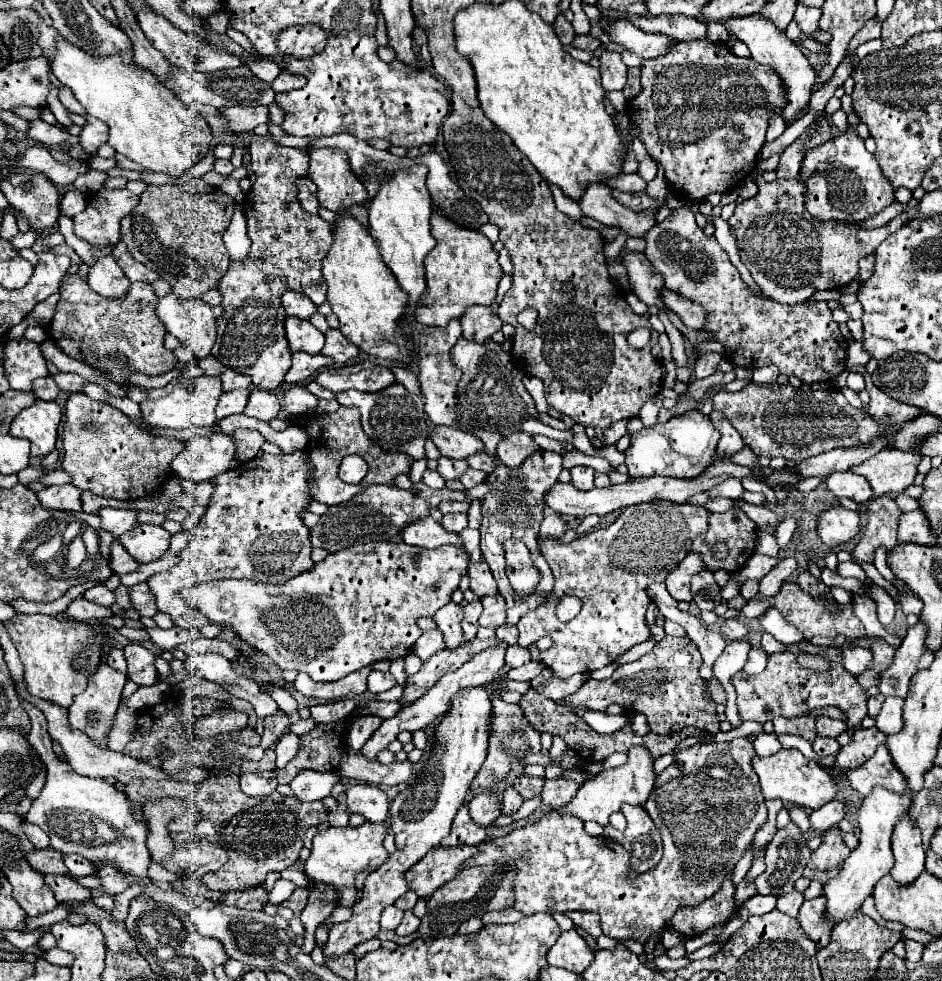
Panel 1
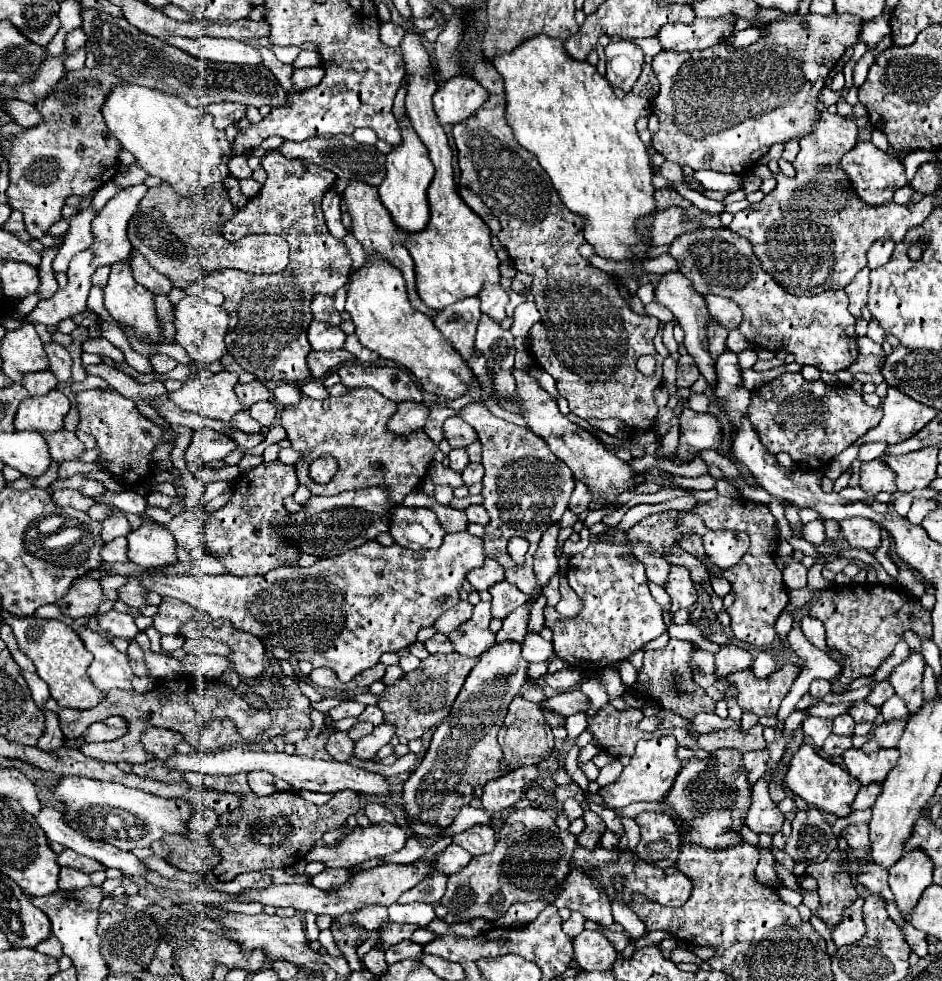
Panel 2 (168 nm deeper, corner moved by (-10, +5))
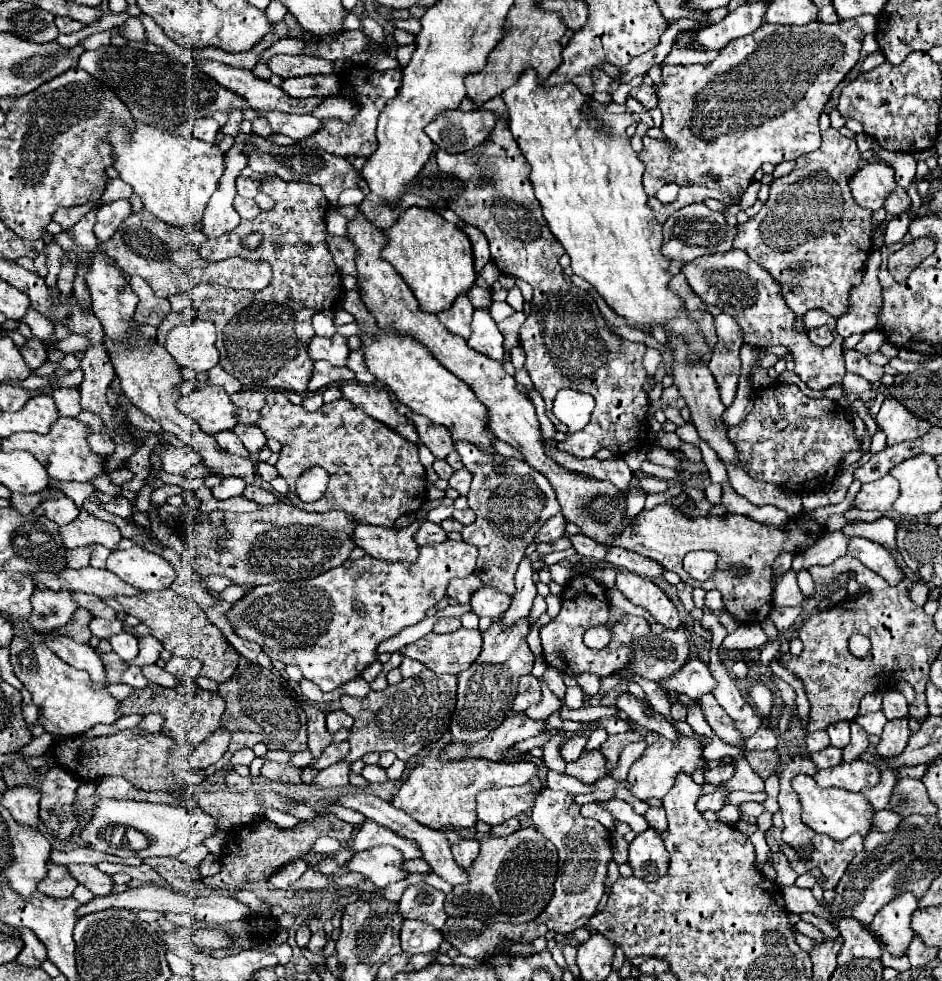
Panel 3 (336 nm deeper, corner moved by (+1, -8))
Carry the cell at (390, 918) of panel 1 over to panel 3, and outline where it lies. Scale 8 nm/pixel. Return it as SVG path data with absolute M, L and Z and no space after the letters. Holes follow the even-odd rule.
M411 921L403 923L401 931L401 947L405 953L431 953L437 951L443 943L443 933L429 923Z

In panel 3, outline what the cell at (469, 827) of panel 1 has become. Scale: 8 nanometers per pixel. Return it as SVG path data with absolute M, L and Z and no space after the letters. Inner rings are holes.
M461 839L459 843L453 845L453 857L457 865L469 869L473 859L479 855L479 841L477 839Z

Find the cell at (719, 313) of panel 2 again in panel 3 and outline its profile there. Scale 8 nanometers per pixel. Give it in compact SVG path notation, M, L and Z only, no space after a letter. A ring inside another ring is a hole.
M721 313L715 317L717 327L717 345L712 351L708 367L715 377L721 401L725 405L731 405L735 399L737 383L741 377L741 359L739 349L743 345L743 333L739 331L739 325L729 315Z

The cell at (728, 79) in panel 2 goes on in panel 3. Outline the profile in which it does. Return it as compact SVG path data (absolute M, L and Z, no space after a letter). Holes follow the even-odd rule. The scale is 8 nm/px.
M861 15L849 21L839 21L839 23L807 23L807 25L771 25L771 23L763 23L757 31L753 31L751 35L733 39L725 49L721 49L719 57L709 63L709 65L665 65L661 69L663 75L663 87L657 87L657 97L659 97L659 109L663 111L663 133L667 135L669 141L673 141L677 145L675 151L671 151L667 145L659 145L659 141L655 141L648 136L643 137L643 151L639 153L639 159L645 163L645 175L643 175L643 187L647 191L647 195L655 195L663 185L667 183L675 183L679 187L683 185L703 185L709 189L719 189L725 191L729 195L741 195L749 183L753 181L755 171L763 165L763 163L781 163L781 161L791 161L797 159L801 155L807 155L815 149L819 149L821 145L821 133L819 133L819 115L825 107L825 103L829 101L833 89L845 79L845 75L855 67L855 63L859 61L859 53L861 53L861 45L863 45L863 37L865 33L875 33L877 29L877 17L875 15Z

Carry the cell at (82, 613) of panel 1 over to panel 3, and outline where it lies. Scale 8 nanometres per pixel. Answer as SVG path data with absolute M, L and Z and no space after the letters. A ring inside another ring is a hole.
M119 633L109 637L109 643L113 647L113 651L123 659L123 661L131 661L137 657L139 649L137 649L137 637L129 635L129 633Z

